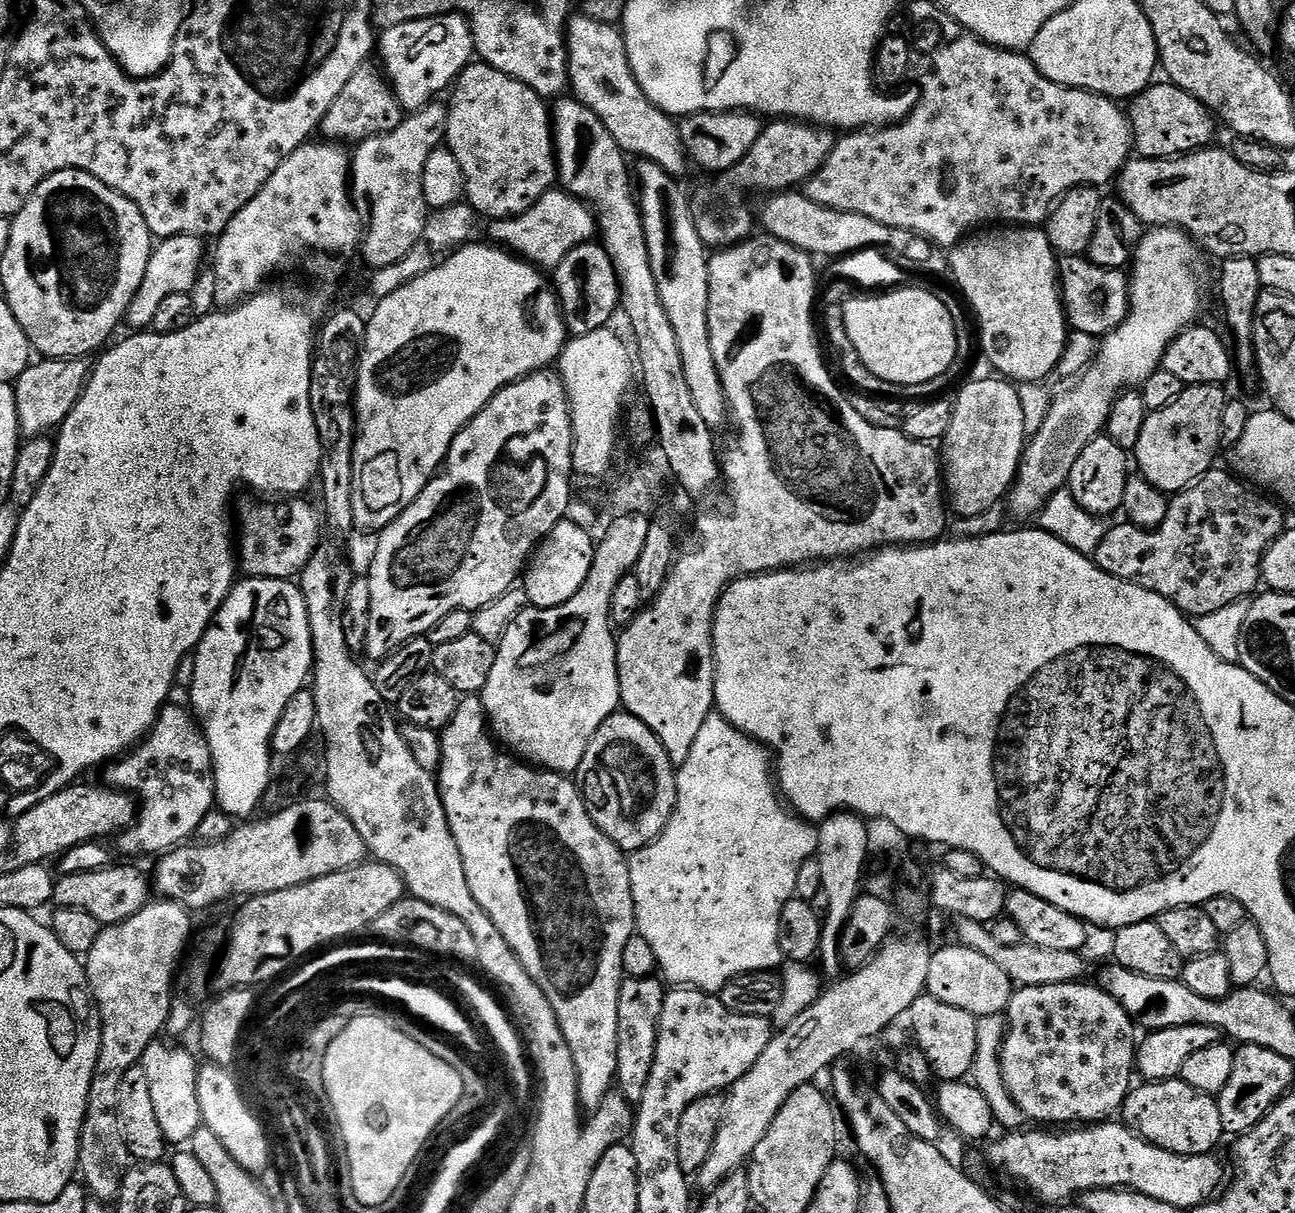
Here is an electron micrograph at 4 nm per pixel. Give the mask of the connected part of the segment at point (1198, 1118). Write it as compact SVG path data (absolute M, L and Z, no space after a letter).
M1179 1078L1137 1083L1124 1099L1122 1120L1146 1142L1183 1156L1215 1153L1220 1139L1226 1136L1222 1114L1218 1114L1217 1097L1194 1090L1194 1086Z

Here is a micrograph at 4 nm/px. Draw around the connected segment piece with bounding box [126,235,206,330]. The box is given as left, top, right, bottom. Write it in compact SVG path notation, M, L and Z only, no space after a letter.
M176 235L165 237L153 249L150 262L147 264L146 275L142 277L142 286L138 286L138 294L134 294L128 307L126 324L129 324L132 330L151 329L158 305L170 294L191 293L206 264L204 244L205 241L198 236Z

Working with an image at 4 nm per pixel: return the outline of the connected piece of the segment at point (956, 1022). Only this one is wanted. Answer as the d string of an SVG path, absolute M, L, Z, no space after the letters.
M927 994L920 996L906 1013L906 1021L912 1027L915 1047L930 1062L932 1075L937 1081L964 1080L971 1077L974 1058L978 1054L978 1017L970 1010L938 1002Z

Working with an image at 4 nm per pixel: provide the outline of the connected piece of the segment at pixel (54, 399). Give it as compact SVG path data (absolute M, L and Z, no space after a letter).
M76 356L72 360L40 358L27 365L24 373L14 382L21 437L40 438L48 434L51 428L52 431L59 429L80 401L93 367L93 361L83 356Z

